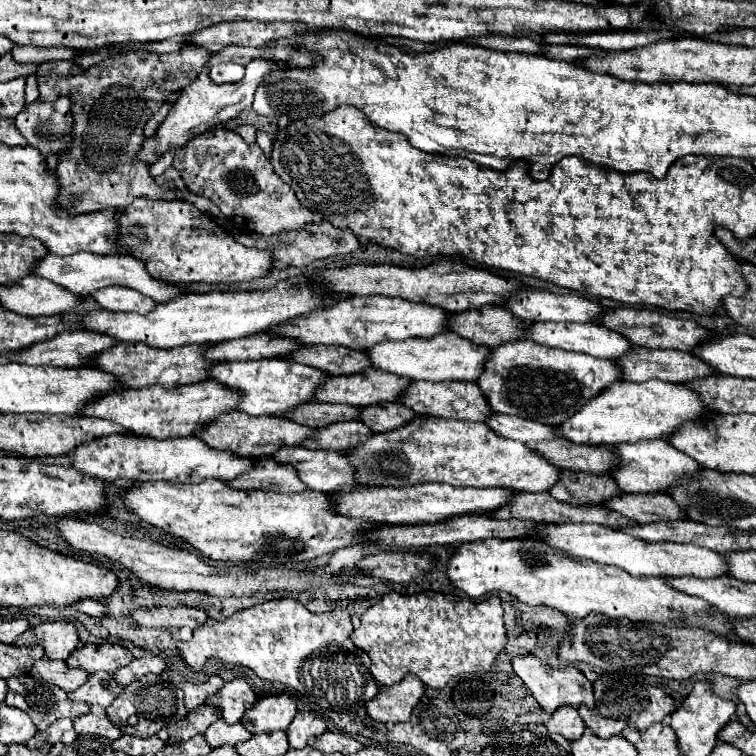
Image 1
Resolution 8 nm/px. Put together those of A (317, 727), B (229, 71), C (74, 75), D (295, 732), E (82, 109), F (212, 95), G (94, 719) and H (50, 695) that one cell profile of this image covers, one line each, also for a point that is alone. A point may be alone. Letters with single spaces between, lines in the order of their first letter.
A D
B
C E
F
G
H

